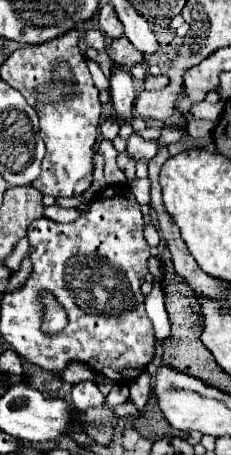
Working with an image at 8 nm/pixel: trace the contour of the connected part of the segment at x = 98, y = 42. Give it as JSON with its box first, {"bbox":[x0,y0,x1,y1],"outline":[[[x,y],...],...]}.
{"bbox":[86,29,106,51],"outline":[[[92,29],[92,31],[86,33],[86,45],[88,45],[88,47],[94,47],[94,49],[98,49],[98,51],[104,51],[104,49],[106,49],[106,37],[104,37],[100,31]]]}

